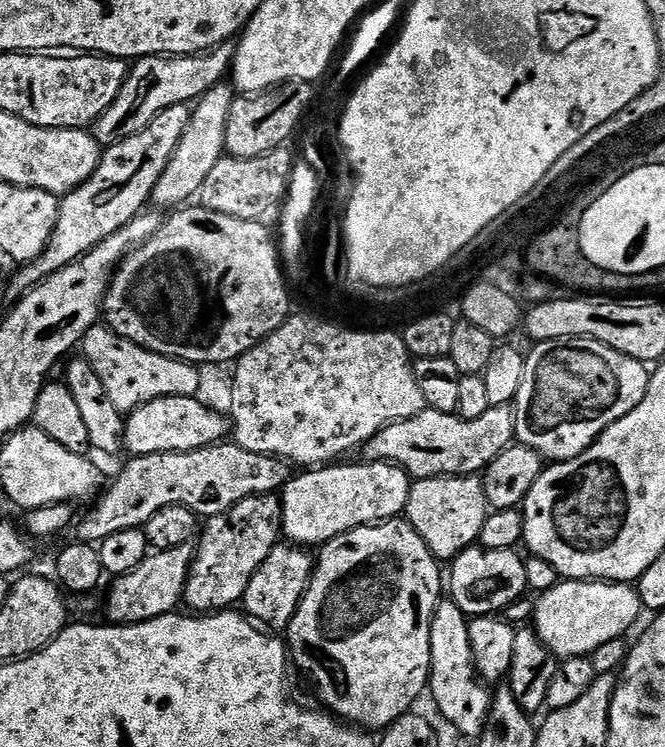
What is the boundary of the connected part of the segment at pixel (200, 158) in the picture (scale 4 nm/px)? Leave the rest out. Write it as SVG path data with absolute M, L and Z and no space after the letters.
M221 82L206 90L199 100L195 101L192 108L192 117L170 158L166 162L166 170L162 170L162 178L152 191L151 203L157 209L168 208L167 210L176 210L181 206L187 205L188 200L199 193L202 182L214 170L214 166L224 157L224 143L226 142L226 118L230 118L230 106L234 99L234 89L231 83Z

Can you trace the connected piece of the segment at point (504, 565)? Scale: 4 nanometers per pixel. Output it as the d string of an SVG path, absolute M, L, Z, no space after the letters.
M473 546L455 556L450 564L452 573L446 576L446 588L452 591L449 592L450 598L464 611L465 616L475 618L503 613L505 608L528 592L525 557L518 553L511 548L490 550Z

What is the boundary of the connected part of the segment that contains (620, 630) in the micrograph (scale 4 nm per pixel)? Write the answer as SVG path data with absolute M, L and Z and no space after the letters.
M570 580L556 584L554 590L539 593L534 627L553 656L591 657L598 646L621 639L642 613L639 591L628 582Z

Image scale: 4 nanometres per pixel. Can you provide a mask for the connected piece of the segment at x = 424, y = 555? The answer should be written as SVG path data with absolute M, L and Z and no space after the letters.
M397 518L395 520L385 520L383 524L368 524L365 528L355 528L338 538L328 541L319 549L314 560L312 569L312 581L308 584L306 594L300 600L298 610L294 614L292 621L288 623L286 629L286 647L293 665L296 664L312 679L312 684L316 687L316 692L320 695L320 700L329 713L335 714L339 719L361 729L377 728L383 730L389 728L398 717L404 716L407 712L413 711L416 699L420 695L425 695L430 684L430 622L434 622L434 614L439 606L442 593L442 572L441 565L433 556L426 542L408 524L407 519Z

